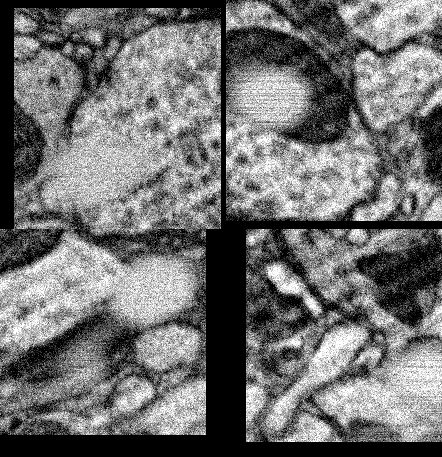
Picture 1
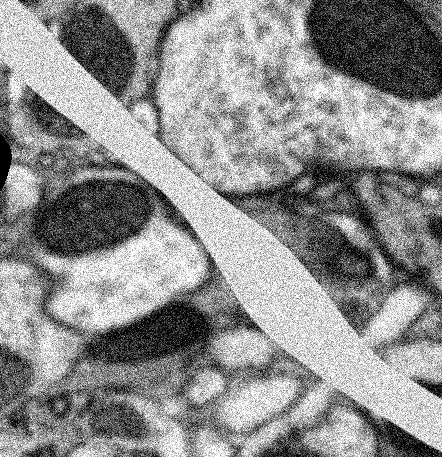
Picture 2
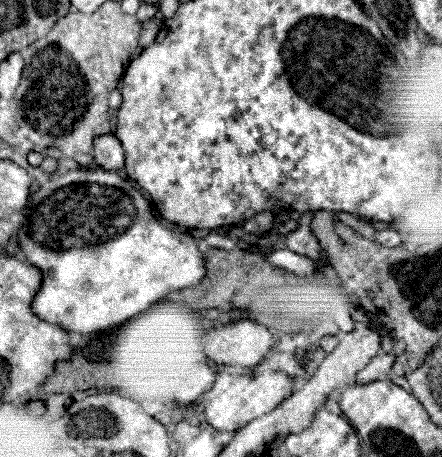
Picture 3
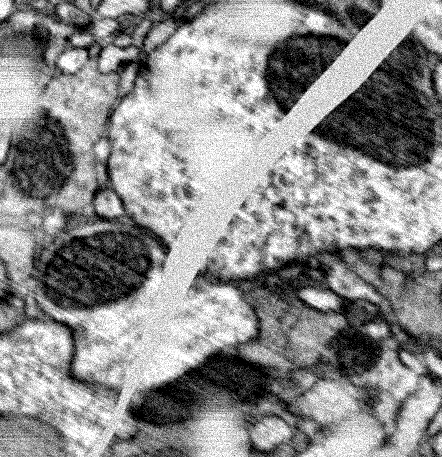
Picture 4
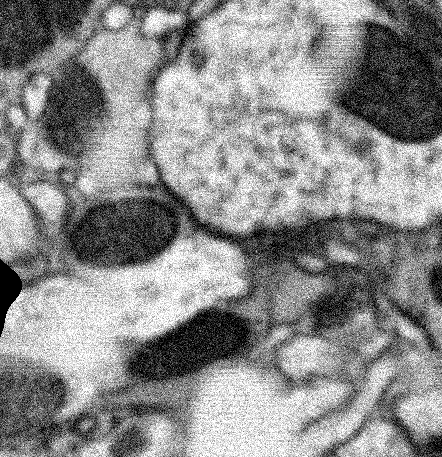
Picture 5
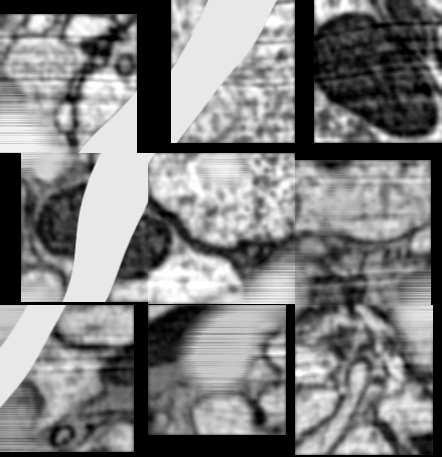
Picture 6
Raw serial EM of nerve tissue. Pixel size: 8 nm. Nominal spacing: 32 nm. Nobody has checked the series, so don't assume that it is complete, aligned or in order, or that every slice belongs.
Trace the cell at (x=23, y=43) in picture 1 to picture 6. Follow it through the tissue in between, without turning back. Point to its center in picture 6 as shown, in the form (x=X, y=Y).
(x=42, y=20)

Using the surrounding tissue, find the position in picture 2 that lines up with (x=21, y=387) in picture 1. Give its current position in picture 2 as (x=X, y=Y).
(x=98, y=367)

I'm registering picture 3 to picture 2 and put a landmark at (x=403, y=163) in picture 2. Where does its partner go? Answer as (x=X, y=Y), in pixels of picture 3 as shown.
(x=362, y=204)

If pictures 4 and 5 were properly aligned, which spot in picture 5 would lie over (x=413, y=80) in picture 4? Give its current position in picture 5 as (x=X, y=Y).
(x=430, y=57)

